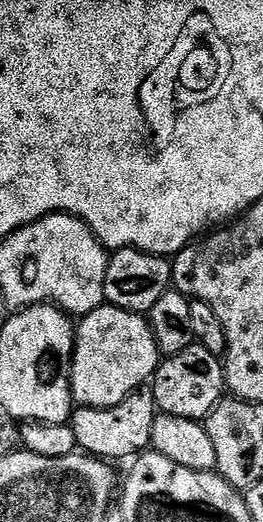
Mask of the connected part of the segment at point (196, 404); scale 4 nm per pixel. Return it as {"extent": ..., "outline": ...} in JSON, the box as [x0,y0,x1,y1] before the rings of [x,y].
{"extent":[151,345,226,421],"outline":[[[194,345],[178,355],[170,355],[151,379],[151,390],[160,414],[204,421],[222,399],[226,398],[225,364],[218,356]]]}

